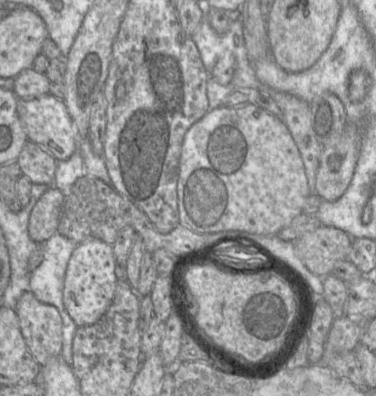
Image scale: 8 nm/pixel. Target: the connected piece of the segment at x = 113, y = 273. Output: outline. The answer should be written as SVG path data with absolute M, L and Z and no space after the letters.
M93 239L79 243L73 251L66 269L63 303L78 327L98 322L110 307L118 283L118 264L113 245Z

